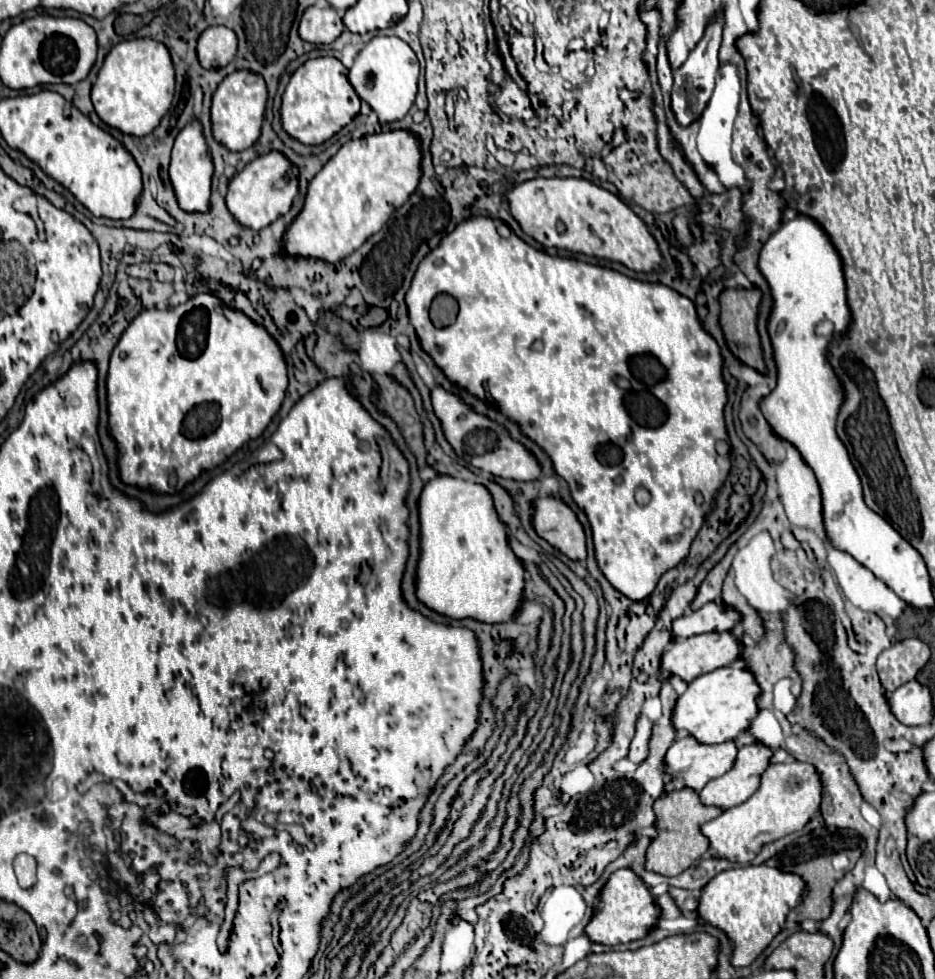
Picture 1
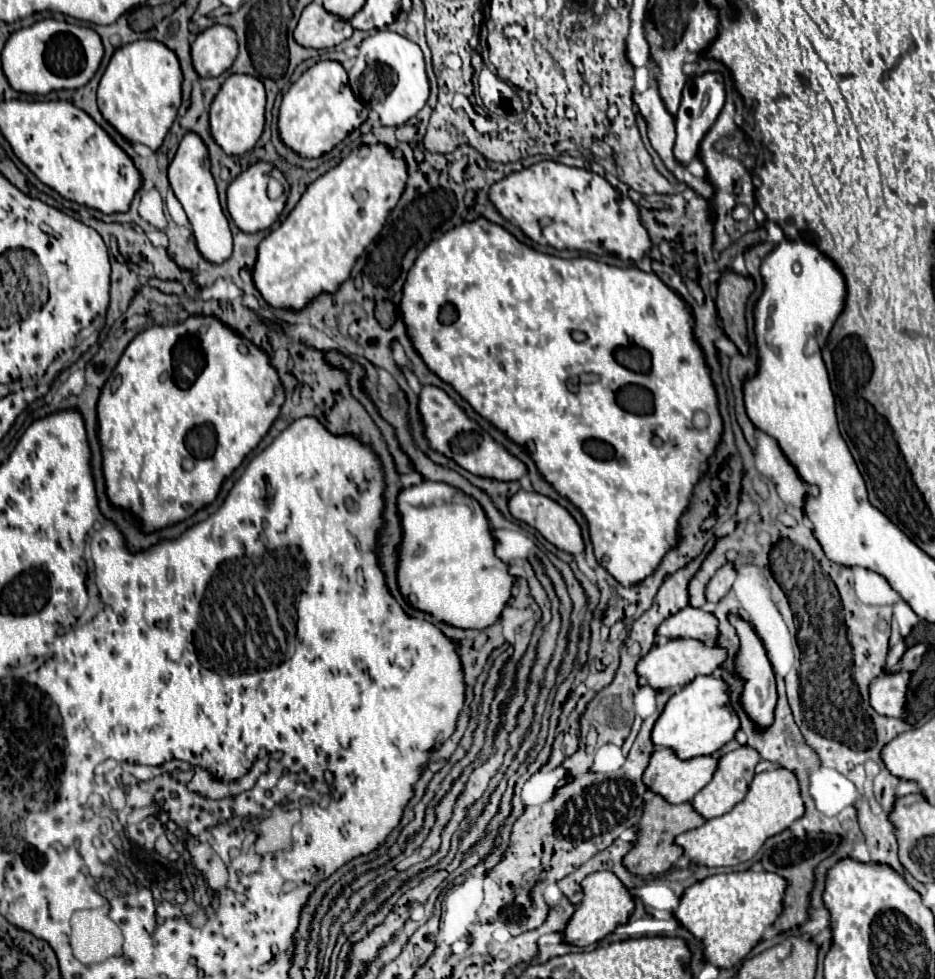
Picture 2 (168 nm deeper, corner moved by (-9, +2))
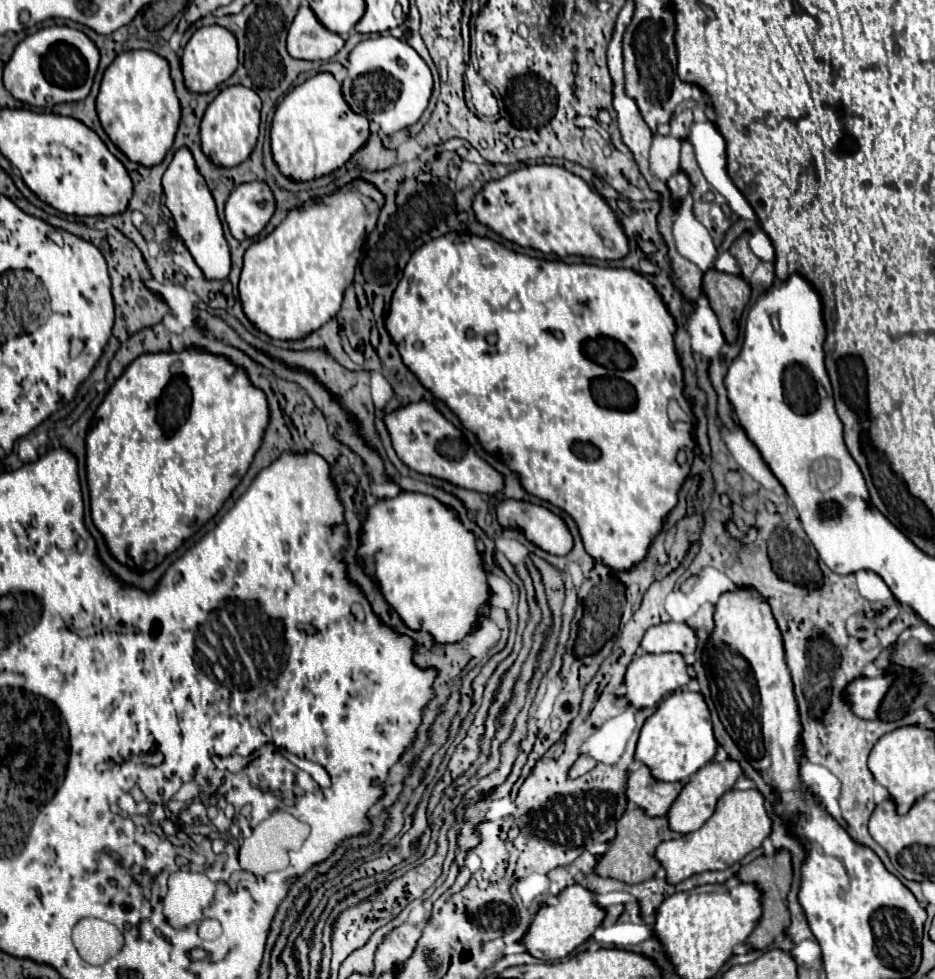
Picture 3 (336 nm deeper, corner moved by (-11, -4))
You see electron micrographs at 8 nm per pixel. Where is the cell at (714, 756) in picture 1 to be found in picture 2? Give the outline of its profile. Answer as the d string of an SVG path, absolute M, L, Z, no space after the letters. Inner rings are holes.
M652 748L650 754L650 762L646 766L646 772L642 774L642 782L646 784L648 790L660 794L666 802L670 804L682 804L682 802L690 802L714 776L718 766L718 756L698 756L694 760L680 760L674 756L674 752L670 752L668 748Z

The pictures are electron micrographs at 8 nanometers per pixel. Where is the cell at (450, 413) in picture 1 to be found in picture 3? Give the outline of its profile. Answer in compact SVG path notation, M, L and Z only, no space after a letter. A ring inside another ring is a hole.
M420 400L402 406L400 410L386 416L386 426L390 430L396 454L408 468L420 474L432 474L436 478L482 494L496 494L504 488L502 474L494 470L486 460L482 460L474 452L474 448L468 446L462 432L452 422L448 422L432 402Z

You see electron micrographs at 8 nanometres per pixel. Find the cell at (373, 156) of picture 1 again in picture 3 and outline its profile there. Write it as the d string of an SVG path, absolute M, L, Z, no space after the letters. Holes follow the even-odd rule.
M356 178L300 210L290 210L270 236L254 242L244 254L238 294L250 322L270 338L298 340L334 318L382 206L384 194L372 182Z

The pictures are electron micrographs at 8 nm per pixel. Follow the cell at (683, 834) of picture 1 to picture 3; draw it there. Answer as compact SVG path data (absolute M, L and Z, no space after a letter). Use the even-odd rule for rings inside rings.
M628 802L628 808L624 812L624 818L618 820L616 824L618 834L612 840L612 848L600 858L596 872L600 876L608 876L626 884L640 884L644 880L654 878L654 874L662 868L662 864L656 860L656 846L664 840L672 840L672 838L680 838L682 834L670 830L668 826L668 818L666 816L656 816L650 818L646 814L646 810L634 806L634 802Z

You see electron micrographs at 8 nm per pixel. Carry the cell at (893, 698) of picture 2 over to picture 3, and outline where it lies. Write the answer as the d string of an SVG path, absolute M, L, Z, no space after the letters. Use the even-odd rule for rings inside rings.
M884 674L880 678L856 678L848 684L848 700L852 702L852 710L864 720L878 720L880 704L890 690L896 674Z

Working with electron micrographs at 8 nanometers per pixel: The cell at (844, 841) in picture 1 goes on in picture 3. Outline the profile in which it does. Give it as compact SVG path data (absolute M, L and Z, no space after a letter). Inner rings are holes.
M778 850L774 856L760 856L754 862L746 864L740 872L738 872L742 882L754 882L760 890L762 890L762 918L756 926L756 930L752 932L752 936L748 938L748 944L752 944L758 950L768 948L776 936L780 936L782 932L788 930L790 926L790 910L788 910L788 892L790 892L790 884L792 884L792 854L788 850Z

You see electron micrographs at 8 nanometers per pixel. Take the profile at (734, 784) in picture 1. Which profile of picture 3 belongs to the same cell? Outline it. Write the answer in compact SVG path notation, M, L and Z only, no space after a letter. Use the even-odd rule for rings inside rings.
M724 760L724 762L712 762L712 764L706 764L702 766L690 780L688 784L684 786L684 790L680 792L680 798L676 798L676 802L672 804L672 810L668 812L668 820L670 820L670 828L674 832L682 832L682 834L688 834L688 832L694 832L698 828L702 828L706 824L706 820L716 812L716 804L718 800L730 792L736 784L736 780L744 776L742 772L742 766L736 762L736 760Z

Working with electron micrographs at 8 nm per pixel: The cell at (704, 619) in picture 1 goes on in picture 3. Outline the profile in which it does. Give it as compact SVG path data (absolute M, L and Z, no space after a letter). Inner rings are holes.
M666 622L648 628L648 632L642 638L640 648L644 652L680 652L684 656L690 656L696 652L698 636L696 630L692 630L684 622Z

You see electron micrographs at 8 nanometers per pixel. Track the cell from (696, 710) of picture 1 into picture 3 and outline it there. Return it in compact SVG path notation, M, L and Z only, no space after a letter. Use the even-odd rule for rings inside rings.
M674 692L668 698L664 698L664 702L660 702L658 710L646 720L646 724L642 726L640 738L638 738L638 746L636 746L636 760L644 762L650 770L652 776L664 782L676 782L676 780L688 780L694 772L698 772L702 766L706 766L714 754L718 750L718 740L714 738L714 728L710 724L710 710L704 702L704 696L700 692Z

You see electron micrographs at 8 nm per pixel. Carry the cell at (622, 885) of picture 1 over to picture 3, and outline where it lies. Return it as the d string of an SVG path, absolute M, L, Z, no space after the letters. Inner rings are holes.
M574 884L560 892L560 902L556 906L544 906L536 914L530 930L522 938L522 944L528 948L528 952L540 960L558 960L570 956L578 946L582 946L598 926L602 926L606 912L602 906L596 904L594 892Z

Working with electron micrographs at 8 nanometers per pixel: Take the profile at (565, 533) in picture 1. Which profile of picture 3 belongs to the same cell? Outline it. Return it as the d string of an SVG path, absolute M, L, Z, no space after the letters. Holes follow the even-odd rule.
M504 500L496 506L496 516L504 528L510 526L522 530L530 542L550 554L568 556L568 552L574 548L566 522L544 506L520 500Z

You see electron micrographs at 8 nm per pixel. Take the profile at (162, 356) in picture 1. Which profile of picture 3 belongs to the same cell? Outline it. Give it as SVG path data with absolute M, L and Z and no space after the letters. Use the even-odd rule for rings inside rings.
M196 346L184 348L182 352L138 356L110 386L86 438L92 520L104 534L110 552L122 564L130 564L132 560L134 566L144 570L162 562L166 554L174 552L222 508L244 478L268 424L270 410L266 394L252 384L244 368L226 356ZM148 550L154 550L158 558L146 560Z

